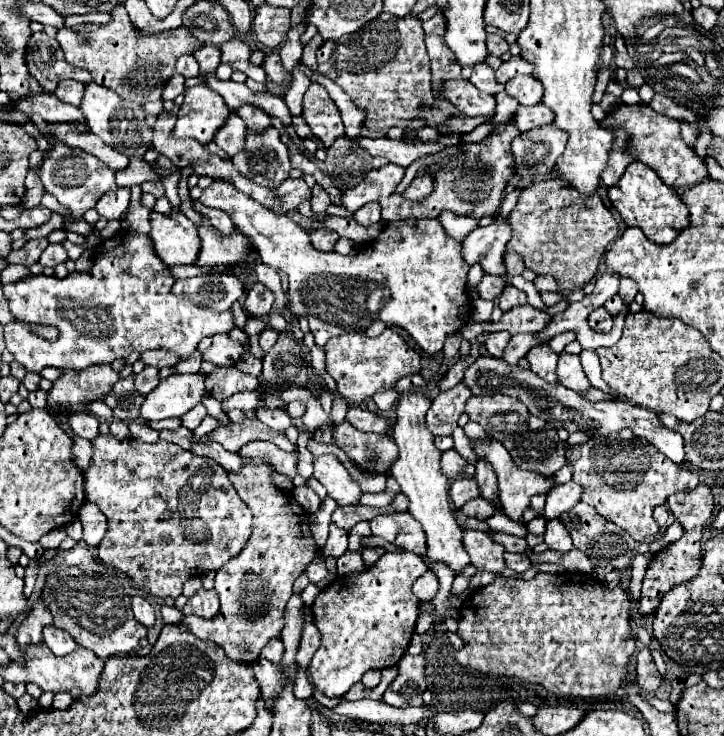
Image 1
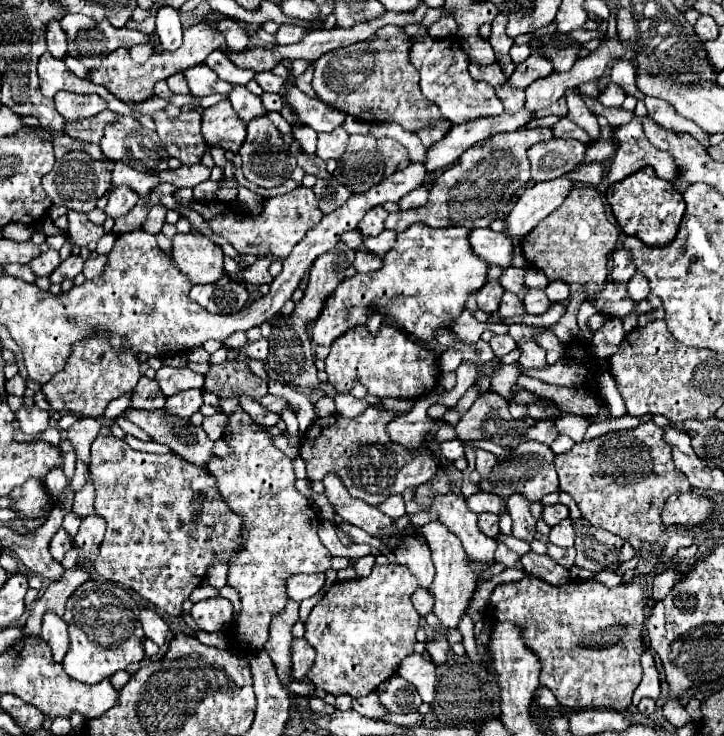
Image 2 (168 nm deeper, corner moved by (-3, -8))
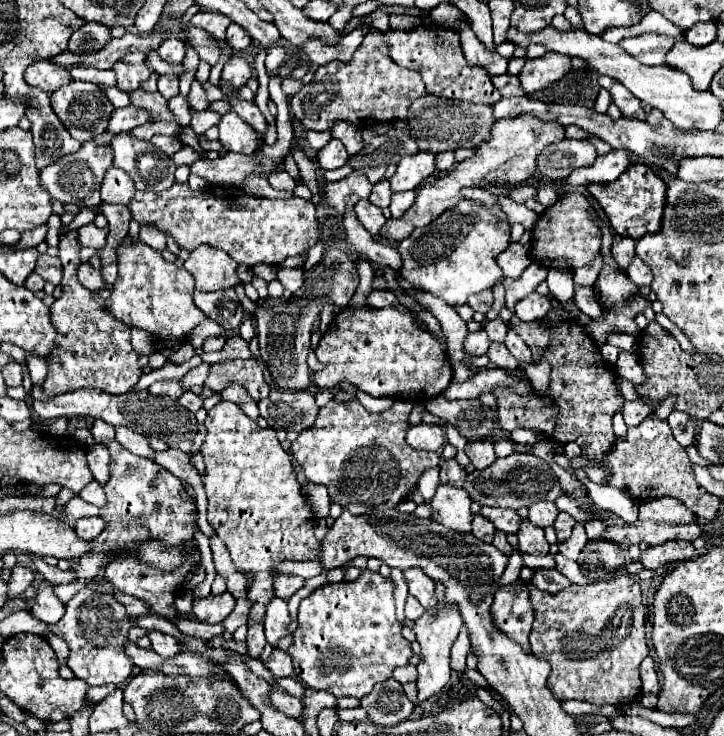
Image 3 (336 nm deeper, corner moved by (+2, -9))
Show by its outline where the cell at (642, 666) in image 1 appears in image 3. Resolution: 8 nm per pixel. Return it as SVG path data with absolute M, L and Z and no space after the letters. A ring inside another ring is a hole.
M646 658L640 666L640 678L642 678L642 692L654 692L658 694L660 684L658 684L658 674L652 658Z

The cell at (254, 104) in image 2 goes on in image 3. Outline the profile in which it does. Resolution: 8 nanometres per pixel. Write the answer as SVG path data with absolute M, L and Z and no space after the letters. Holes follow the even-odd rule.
M232 54L222 70L222 80L230 80L232 84L238 84L238 88L242 88L250 78L252 78L252 64L242 56Z

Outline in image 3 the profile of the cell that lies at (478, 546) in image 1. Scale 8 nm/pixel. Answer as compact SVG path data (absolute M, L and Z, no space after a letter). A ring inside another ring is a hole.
M440 484L434 498L432 518L444 524L446 528L454 528L458 532L470 532L472 512L470 512L470 496L464 488L454 488L450 484Z

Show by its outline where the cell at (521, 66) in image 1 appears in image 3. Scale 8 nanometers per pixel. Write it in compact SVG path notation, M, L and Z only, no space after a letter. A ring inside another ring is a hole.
M546 52L540 58L526 60L526 66L522 68L518 78L522 82L522 88L528 94L532 94L532 92L542 90L542 88L550 86L552 82L564 78L570 70L572 70L572 58L570 56Z

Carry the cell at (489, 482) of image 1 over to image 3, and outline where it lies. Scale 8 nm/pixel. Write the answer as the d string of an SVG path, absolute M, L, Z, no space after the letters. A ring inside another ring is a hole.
M492 440L468 442L466 444L466 454L468 454L468 458L470 458L470 462L474 464L476 470L484 470L496 460L496 452L494 452L494 442Z

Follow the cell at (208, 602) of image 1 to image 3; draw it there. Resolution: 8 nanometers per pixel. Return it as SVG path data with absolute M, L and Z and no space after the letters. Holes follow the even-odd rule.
M224 592L220 596L206 596L200 600L194 600L194 616L198 622L206 622L206 624L218 624L222 622L236 606L236 600L230 592Z

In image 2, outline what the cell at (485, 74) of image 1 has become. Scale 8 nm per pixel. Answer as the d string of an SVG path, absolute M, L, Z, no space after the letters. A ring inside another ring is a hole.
M471 63L471 65L469 65L469 73L471 73L473 79L485 81L485 83L489 83L489 85L495 87L495 89L501 87L501 85L505 85L505 81L507 81L507 77L503 75L499 63L493 63L493 65L489 65L489 67L479 67L479 65Z

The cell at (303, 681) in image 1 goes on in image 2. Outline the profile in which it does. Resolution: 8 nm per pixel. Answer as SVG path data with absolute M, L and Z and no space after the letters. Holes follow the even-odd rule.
M311 697L309 699L309 709L313 711L313 713L317 713L317 715L331 715L333 711L335 711L335 707L331 707L331 705L327 705L323 699L319 699L319 697Z

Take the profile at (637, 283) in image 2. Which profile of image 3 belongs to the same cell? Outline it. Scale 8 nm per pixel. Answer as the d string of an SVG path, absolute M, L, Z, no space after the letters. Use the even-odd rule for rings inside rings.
M638 256L630 262L630 266L626 268L626 274L628 274L628 278L630 278L636 286L644 286L644 284L650 284L650 282L652 282L652 272L650 272L650 268L648 268Z

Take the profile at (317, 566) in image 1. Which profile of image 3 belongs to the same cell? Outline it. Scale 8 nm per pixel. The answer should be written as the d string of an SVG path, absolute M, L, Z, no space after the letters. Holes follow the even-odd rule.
M278 574L272 582L274 594L282 600L288 600L296 590L300 590L304 586L304 578L300 576L288 576L288 574Z

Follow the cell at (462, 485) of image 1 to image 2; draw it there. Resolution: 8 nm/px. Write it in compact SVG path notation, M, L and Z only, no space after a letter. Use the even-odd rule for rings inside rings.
M479 491L471 497L465 499L467 507L475 513L483 513L483 511L489 511L489 513L501 513L503 511L503 503L499 499L499 495L495 493L485 493L485 491Z

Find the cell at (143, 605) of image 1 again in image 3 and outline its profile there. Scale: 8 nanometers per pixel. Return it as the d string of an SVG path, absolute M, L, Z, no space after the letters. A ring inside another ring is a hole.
M152 630L152 632L148 634L148 638L152 640L152 650L154 650L156 654L164 656L164 658L174 658L174 656L178 656L180 650L182 650L180 642L178 642L174 636L168 636L168 634L162 634L162 632Z

